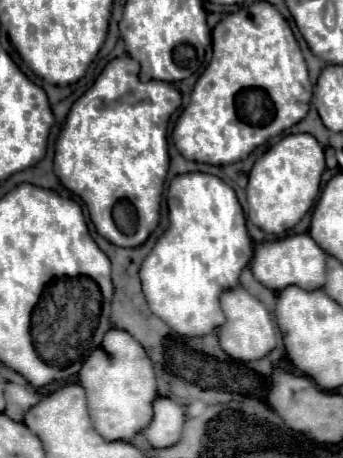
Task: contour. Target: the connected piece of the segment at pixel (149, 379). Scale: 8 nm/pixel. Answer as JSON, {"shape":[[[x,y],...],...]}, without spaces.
{"shape":[[[108,330],[102,346],[90,354],[88,362],[84,362],[78,382],[86,390],[92,424],[104,440],[128,442],[152,420],[152,402],[158,396],[154,366],[142,344],[136,342],[126,330]]]}

